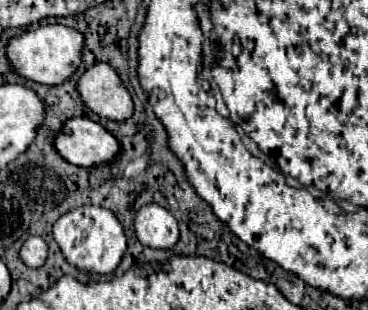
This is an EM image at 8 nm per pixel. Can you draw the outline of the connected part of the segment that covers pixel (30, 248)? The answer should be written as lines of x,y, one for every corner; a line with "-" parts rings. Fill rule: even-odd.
31,236
23,242
21,250
19,250
19,258
31,266
31,268
39,268
43,266
45,258
47,258
47,242
41,236

